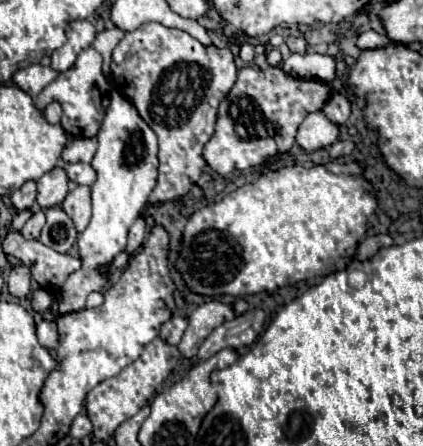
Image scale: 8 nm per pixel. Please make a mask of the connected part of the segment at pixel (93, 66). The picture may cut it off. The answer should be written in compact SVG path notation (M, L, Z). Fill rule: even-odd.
M87 47L77 55L77 61L71 69L65 73L59 73L53 83L49 83L37 97L35 97L35 107L39 111L45 111L45 107L51 101L59 101L63 107L61 115L61 127L73 135L73 137L95 137L101 121L105 117L105 109L109 105L109 83L103 77L101 71L101 55L93 49Z

